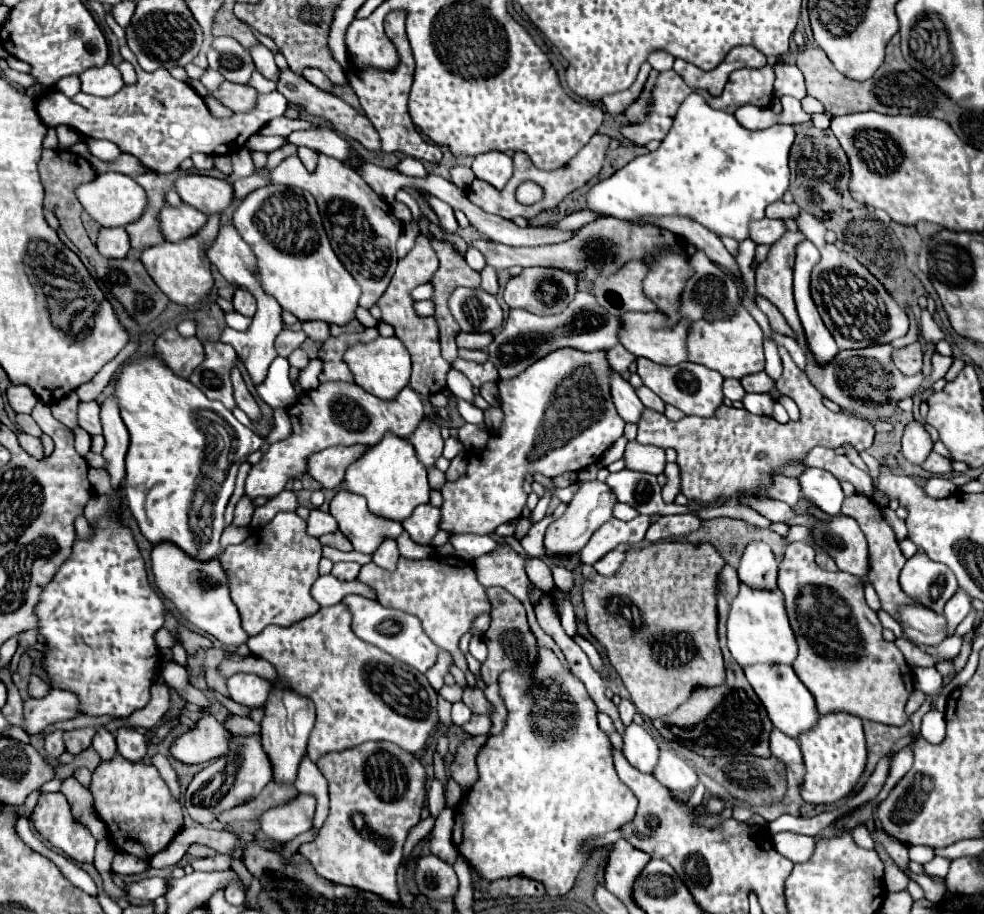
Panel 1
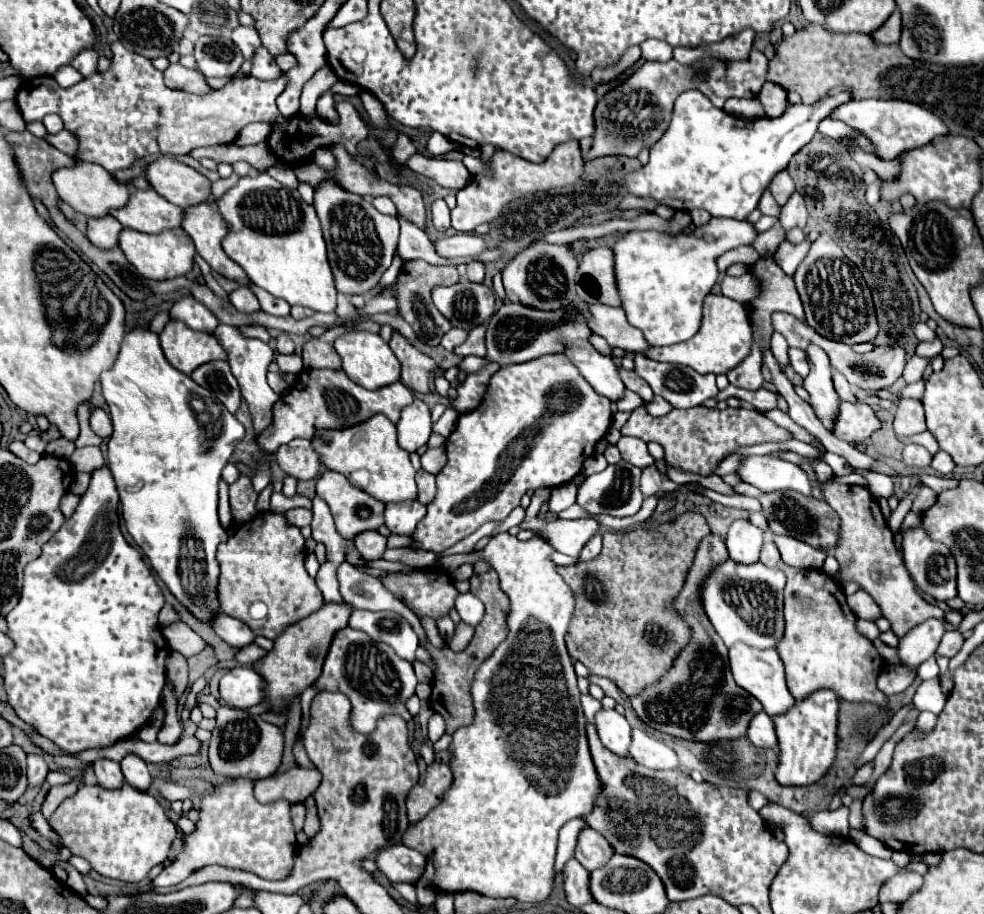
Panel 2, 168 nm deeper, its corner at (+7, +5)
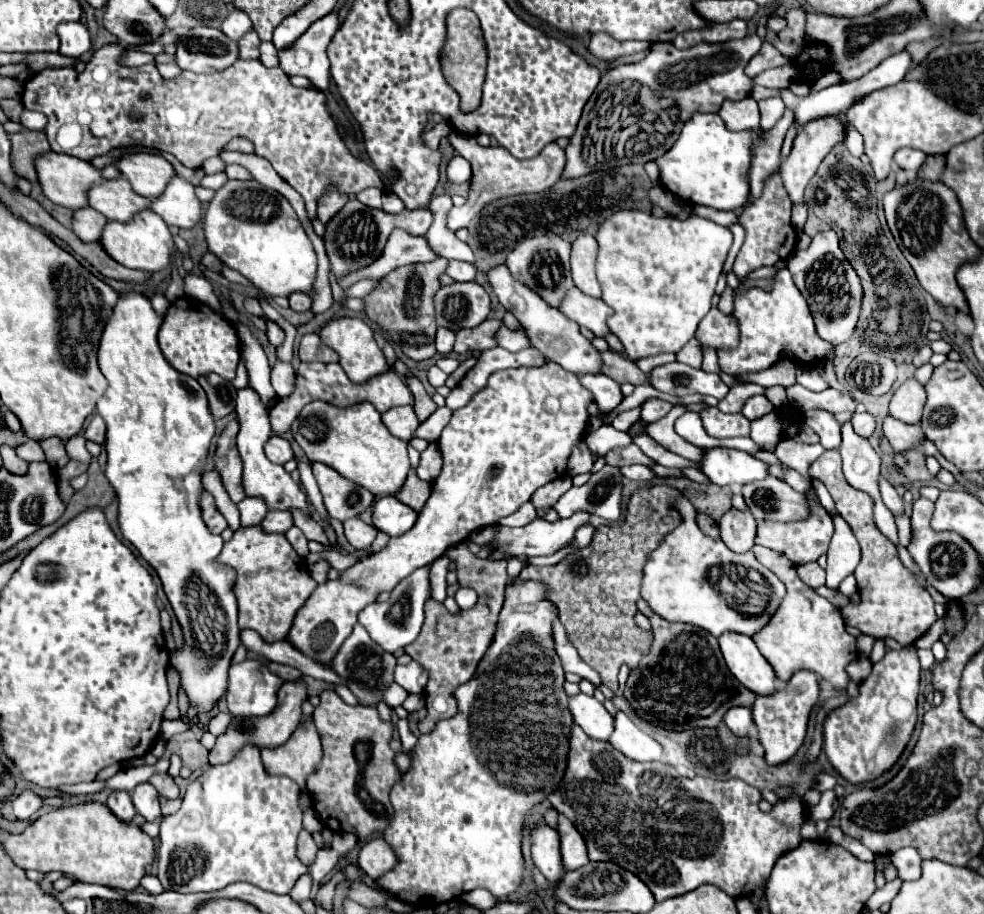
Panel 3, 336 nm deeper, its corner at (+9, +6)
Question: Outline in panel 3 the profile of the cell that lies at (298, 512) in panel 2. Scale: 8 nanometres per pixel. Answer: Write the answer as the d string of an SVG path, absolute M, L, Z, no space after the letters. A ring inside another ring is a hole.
M272 510L272 512L268 512L264 516L264 520L260 522L260 528L264 532L282 532L284 534L292 524L294 522L292 522L292 514L290 512L276 512L276 510Z

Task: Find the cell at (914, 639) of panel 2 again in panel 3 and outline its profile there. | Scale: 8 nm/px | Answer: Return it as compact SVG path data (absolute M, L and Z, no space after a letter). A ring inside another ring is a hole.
M890 650L886 656L872 666L870 676L860 684L858 698L848 698L844 706L834 708L824 720L824 752L832 768L850 784L866 784L888 772L902 756L910 736L916 728L918 712L918 682L920 682L920 662L916 650Z

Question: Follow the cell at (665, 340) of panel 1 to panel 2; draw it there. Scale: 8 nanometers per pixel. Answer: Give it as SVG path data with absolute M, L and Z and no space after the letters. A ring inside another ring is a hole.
M590 305L590 313L592 313L592 319L588 321L590 329L596 335L604 337L612 347L620 347L628 353L638 353L652 347L648 345L648 341L644 341L640 329L628 325L624 309L608 305Z

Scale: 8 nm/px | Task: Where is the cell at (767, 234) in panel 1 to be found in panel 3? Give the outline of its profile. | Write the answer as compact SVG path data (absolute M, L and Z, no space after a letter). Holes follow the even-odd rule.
M622 210L600 224L596 240L600 246L596 256L596 276L602 288L602 300L614 310L608 320L608 328L622 342L626 356L636 362L662 352L676 354L694 336L706 312L710 312L716 282L732 246L732 232L726 226L694 214L688 218L656 218L652 212Z

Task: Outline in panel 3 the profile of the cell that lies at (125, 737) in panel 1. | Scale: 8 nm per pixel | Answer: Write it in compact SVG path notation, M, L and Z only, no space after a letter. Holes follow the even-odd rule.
M144 782L144 784L138 784L132 792L132 802L136 806L136 812L140 816L144 816L146 822L154 822L162 816L160 812L160 804L158 804L158 792L156 788L150 784L150 782Z

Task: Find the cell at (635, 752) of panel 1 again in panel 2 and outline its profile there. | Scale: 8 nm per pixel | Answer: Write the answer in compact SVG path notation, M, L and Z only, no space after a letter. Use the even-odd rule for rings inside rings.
M600 709L596 715L596 729L600 741L618 755L628 755L628 745L632 743L632 727L628 725L626 717L618 711Z

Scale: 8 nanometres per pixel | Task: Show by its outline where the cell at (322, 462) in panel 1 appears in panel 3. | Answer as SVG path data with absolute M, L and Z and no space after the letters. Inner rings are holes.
M274 434L270 436L264 452L266 452L266 458L270 462L274 462L274 464L284 464L284 462L288 462L288 460L294 458L290 442L284 440L284 438L280 438L280 436L274 436Z

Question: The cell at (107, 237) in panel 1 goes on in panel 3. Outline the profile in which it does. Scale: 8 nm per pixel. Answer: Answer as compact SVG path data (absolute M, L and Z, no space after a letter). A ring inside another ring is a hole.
M90 206L74 210L72 214L72 230L82 242L96 242L100 238L104 224L106 218Z

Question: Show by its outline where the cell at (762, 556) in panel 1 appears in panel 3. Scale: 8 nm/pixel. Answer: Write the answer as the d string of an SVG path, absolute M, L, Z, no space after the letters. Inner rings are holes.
M736 508L728 510L720 522L720 538L722 542L732 550L732 552L748 552L754 546L754 536L756 536L756 520L754 516L746 510L740 512Z

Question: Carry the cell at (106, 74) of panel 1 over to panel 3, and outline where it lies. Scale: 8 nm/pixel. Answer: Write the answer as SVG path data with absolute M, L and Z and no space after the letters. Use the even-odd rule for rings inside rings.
M66 22L58 26L60 38L60 54L80 58L84 52L90 50L90 36L82 22Z

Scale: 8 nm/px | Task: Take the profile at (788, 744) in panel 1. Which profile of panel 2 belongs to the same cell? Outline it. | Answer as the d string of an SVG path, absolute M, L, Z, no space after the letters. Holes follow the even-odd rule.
M762 711L758 713L748 727L748 739L756 745L756 747L764 747L764 749L776 749L776 729L772 725L772 717Z

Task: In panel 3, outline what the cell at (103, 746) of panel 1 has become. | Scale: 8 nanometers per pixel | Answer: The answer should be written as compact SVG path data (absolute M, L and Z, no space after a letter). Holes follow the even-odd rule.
M122 790L112 792L106 806L110 808L110 812L114 812L114 816L118 816L118 820L122 820L126 824L130 820L134 820L134 816L136 816L136 808L134 808L128 792L122 792Z

